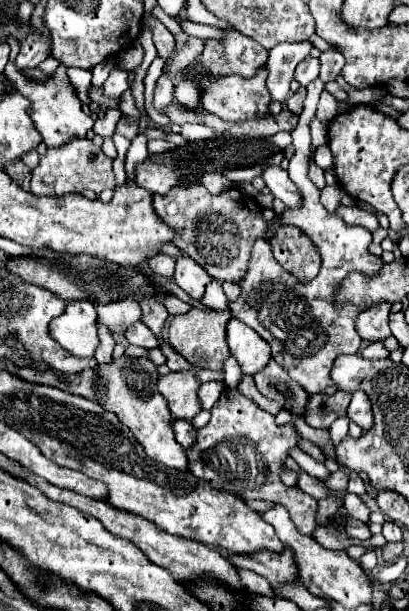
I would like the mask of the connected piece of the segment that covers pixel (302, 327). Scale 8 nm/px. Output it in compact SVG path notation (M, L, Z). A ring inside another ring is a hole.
M317 79L307 85L307 99L305 109L299 115L299 123L293 135L293 149L295 155L289 161L289 177L301 193L299 207L285 207L285 211L269 223L269 229L263 239L257 239L253 245L253 253L249 259L247 275L241 279L239 287L243 289L235 301L229 301L229 309L233 317L247 323L255 329L269 345L273 359L287 369L289 377L295 379L307 393L323 393L335 395L337 387L331 381L331 367L337 355L341 353L357 353L361 347L361 337L355 331L355 319L361 311L357 305L341 305L337 303L335 295L341 281L351 273L359 271L365 277L375 277L383 261L369 253L371 233L359 225L347 225L337 213L329 213L319 201L319 189L309 179L309 123L315 117L317 101L323 91L323 81ZM279 225L295 225L305 227L305 233L319 245L319 253L323 255L323 265L319 275L313 281L297 283L293 275L289 275L273 257L269 239L275 235Z

